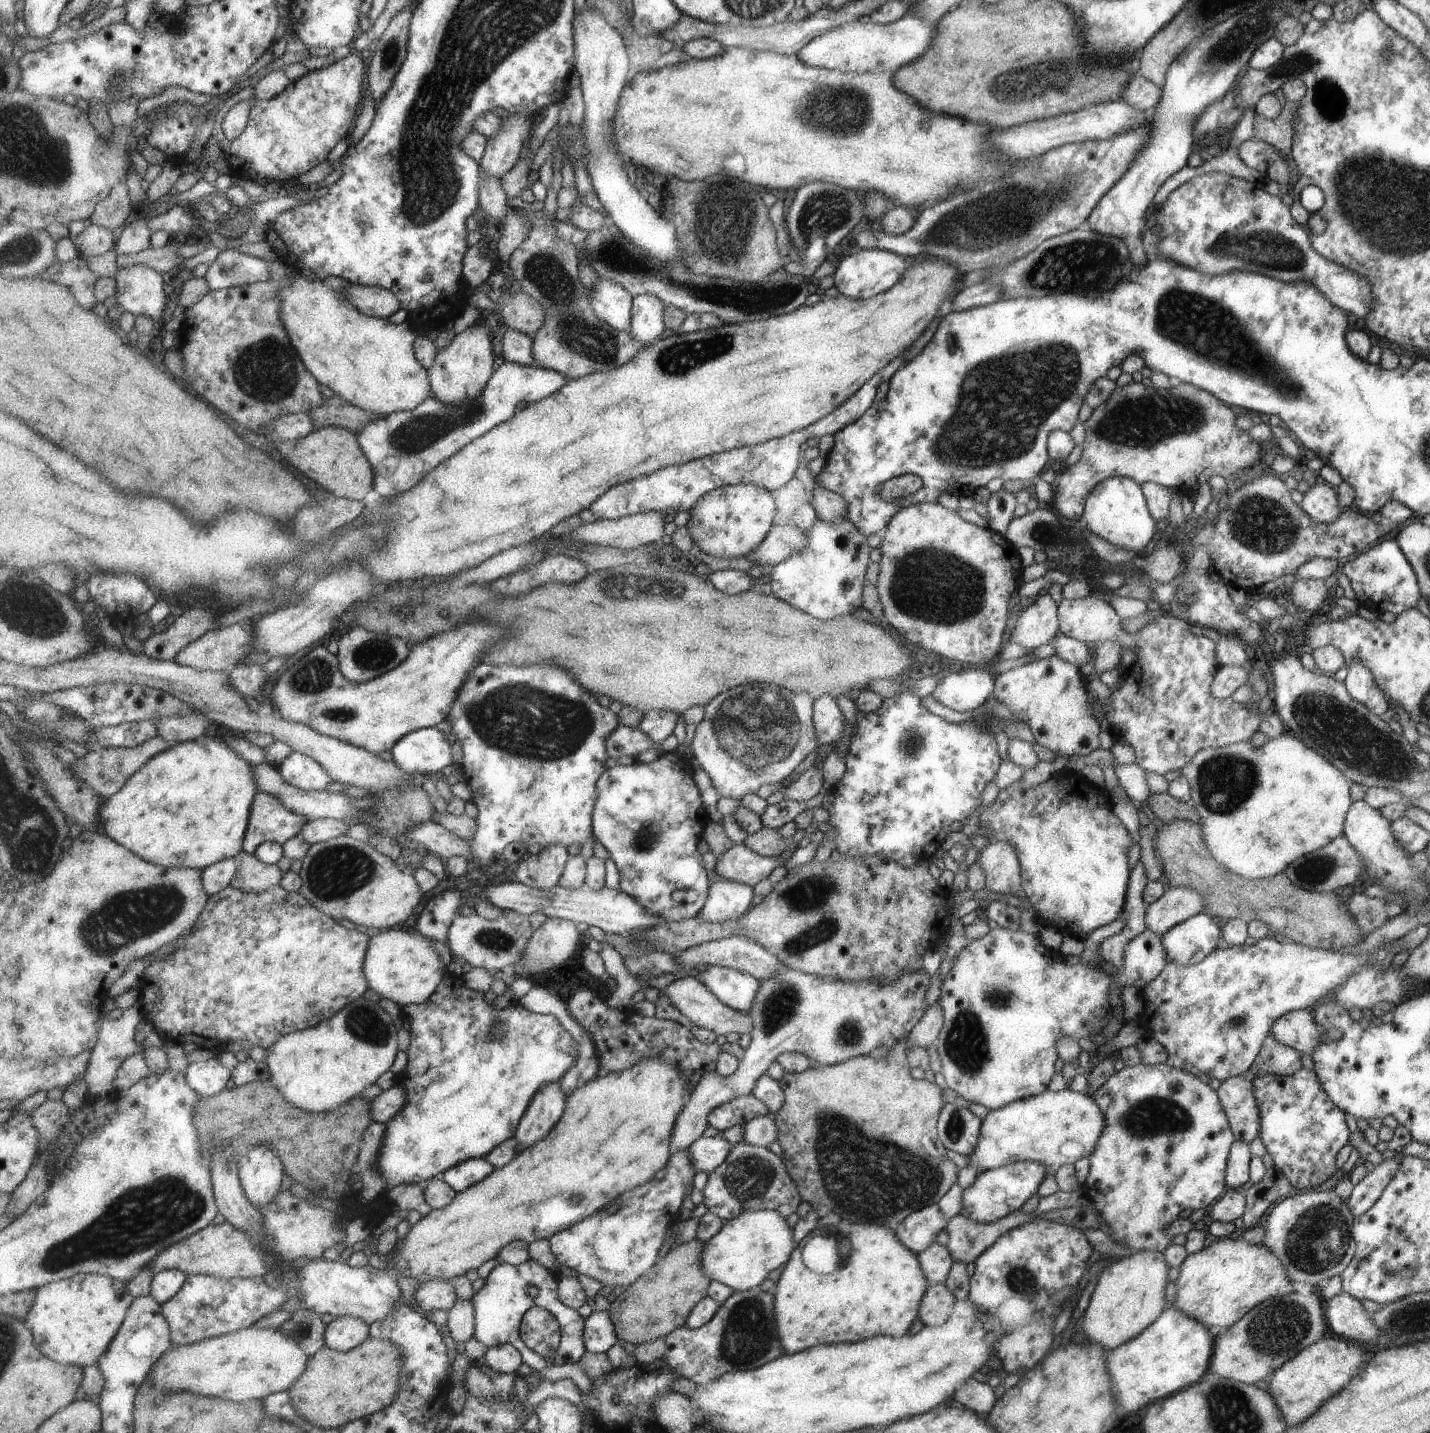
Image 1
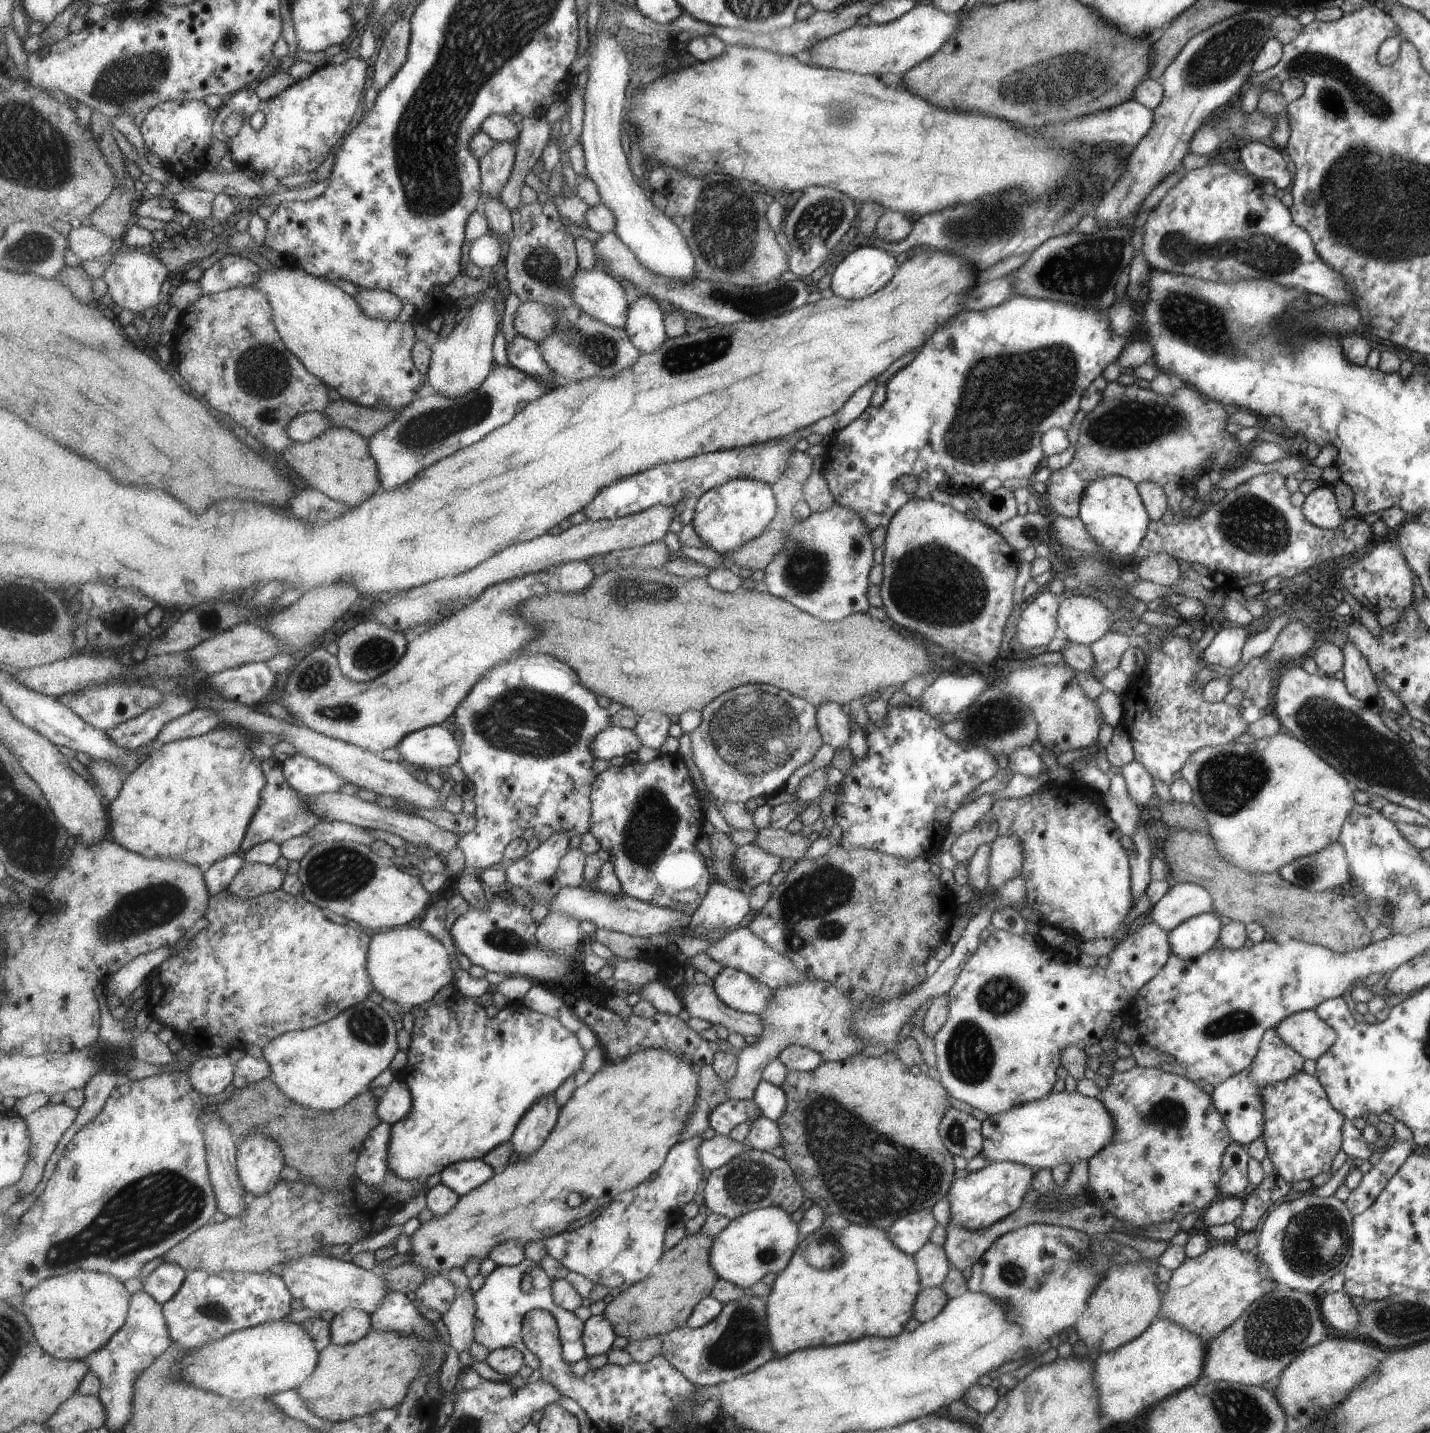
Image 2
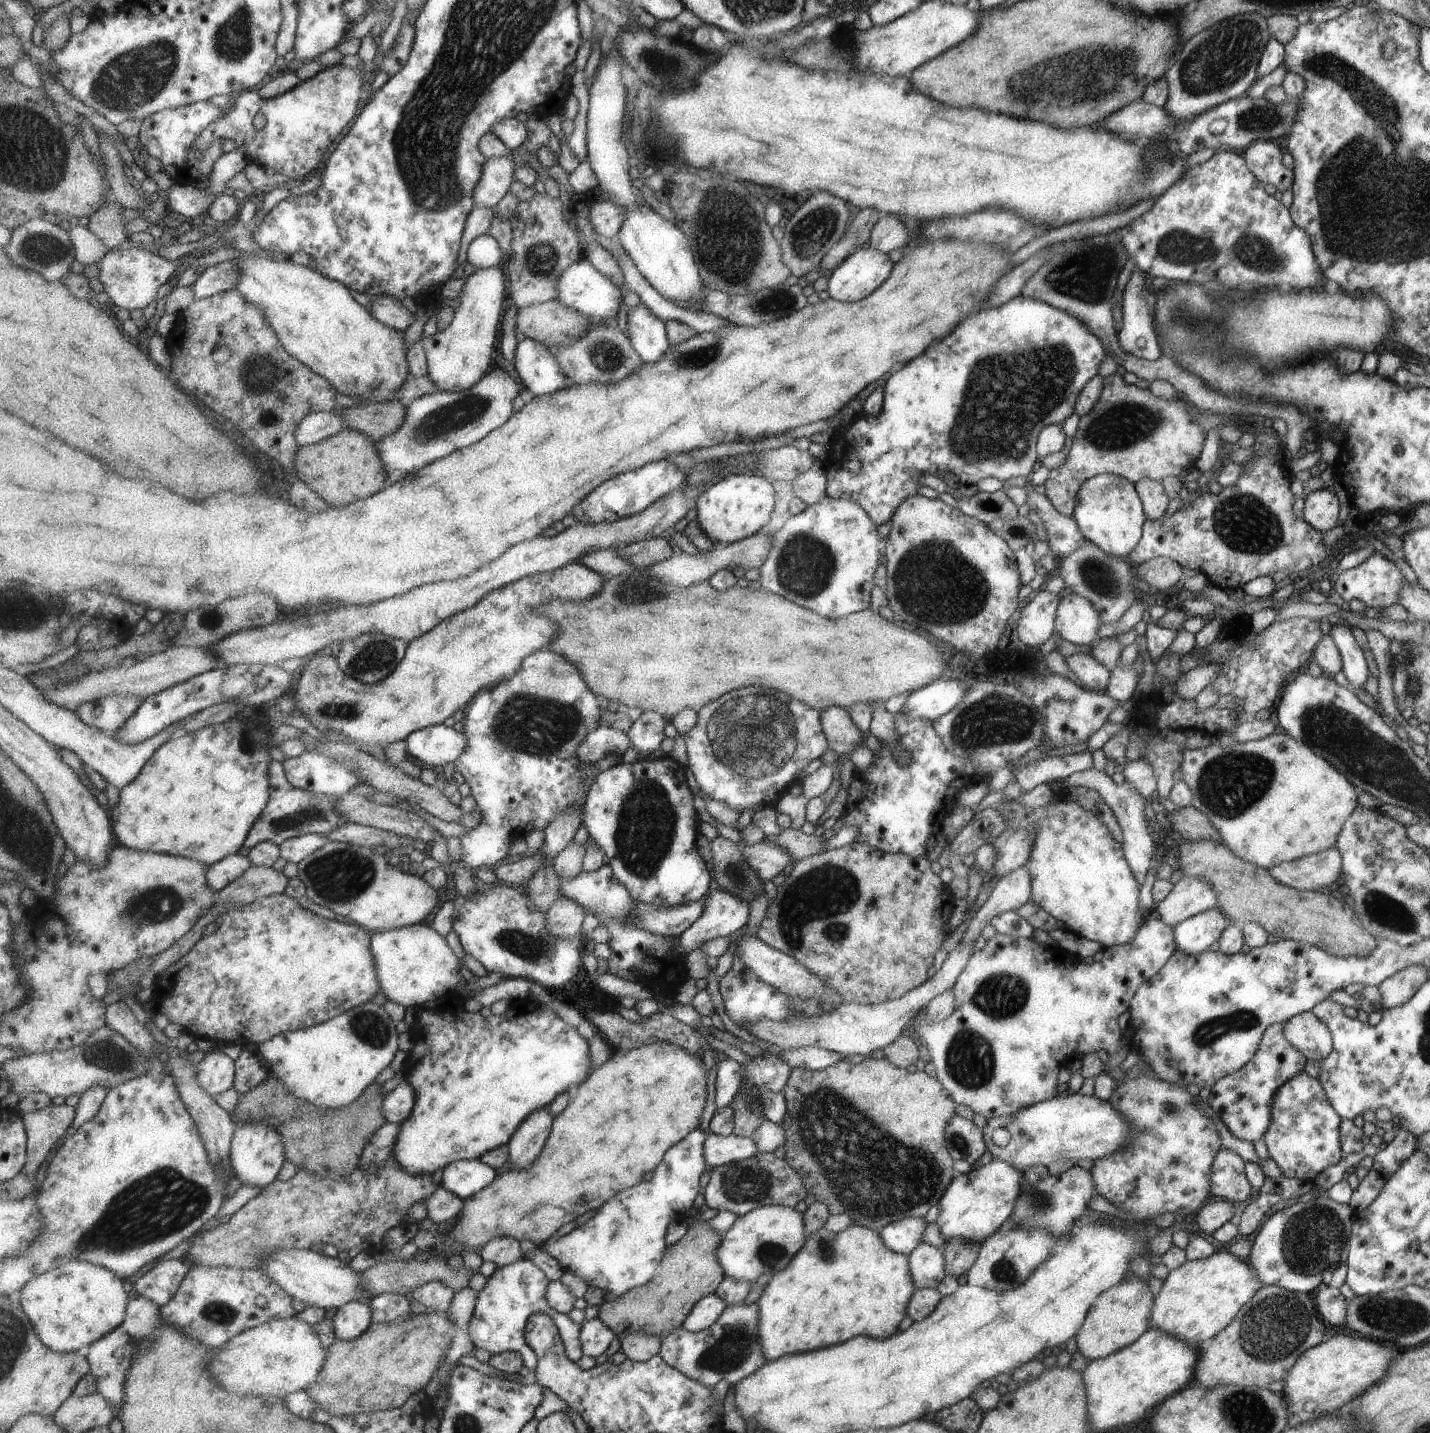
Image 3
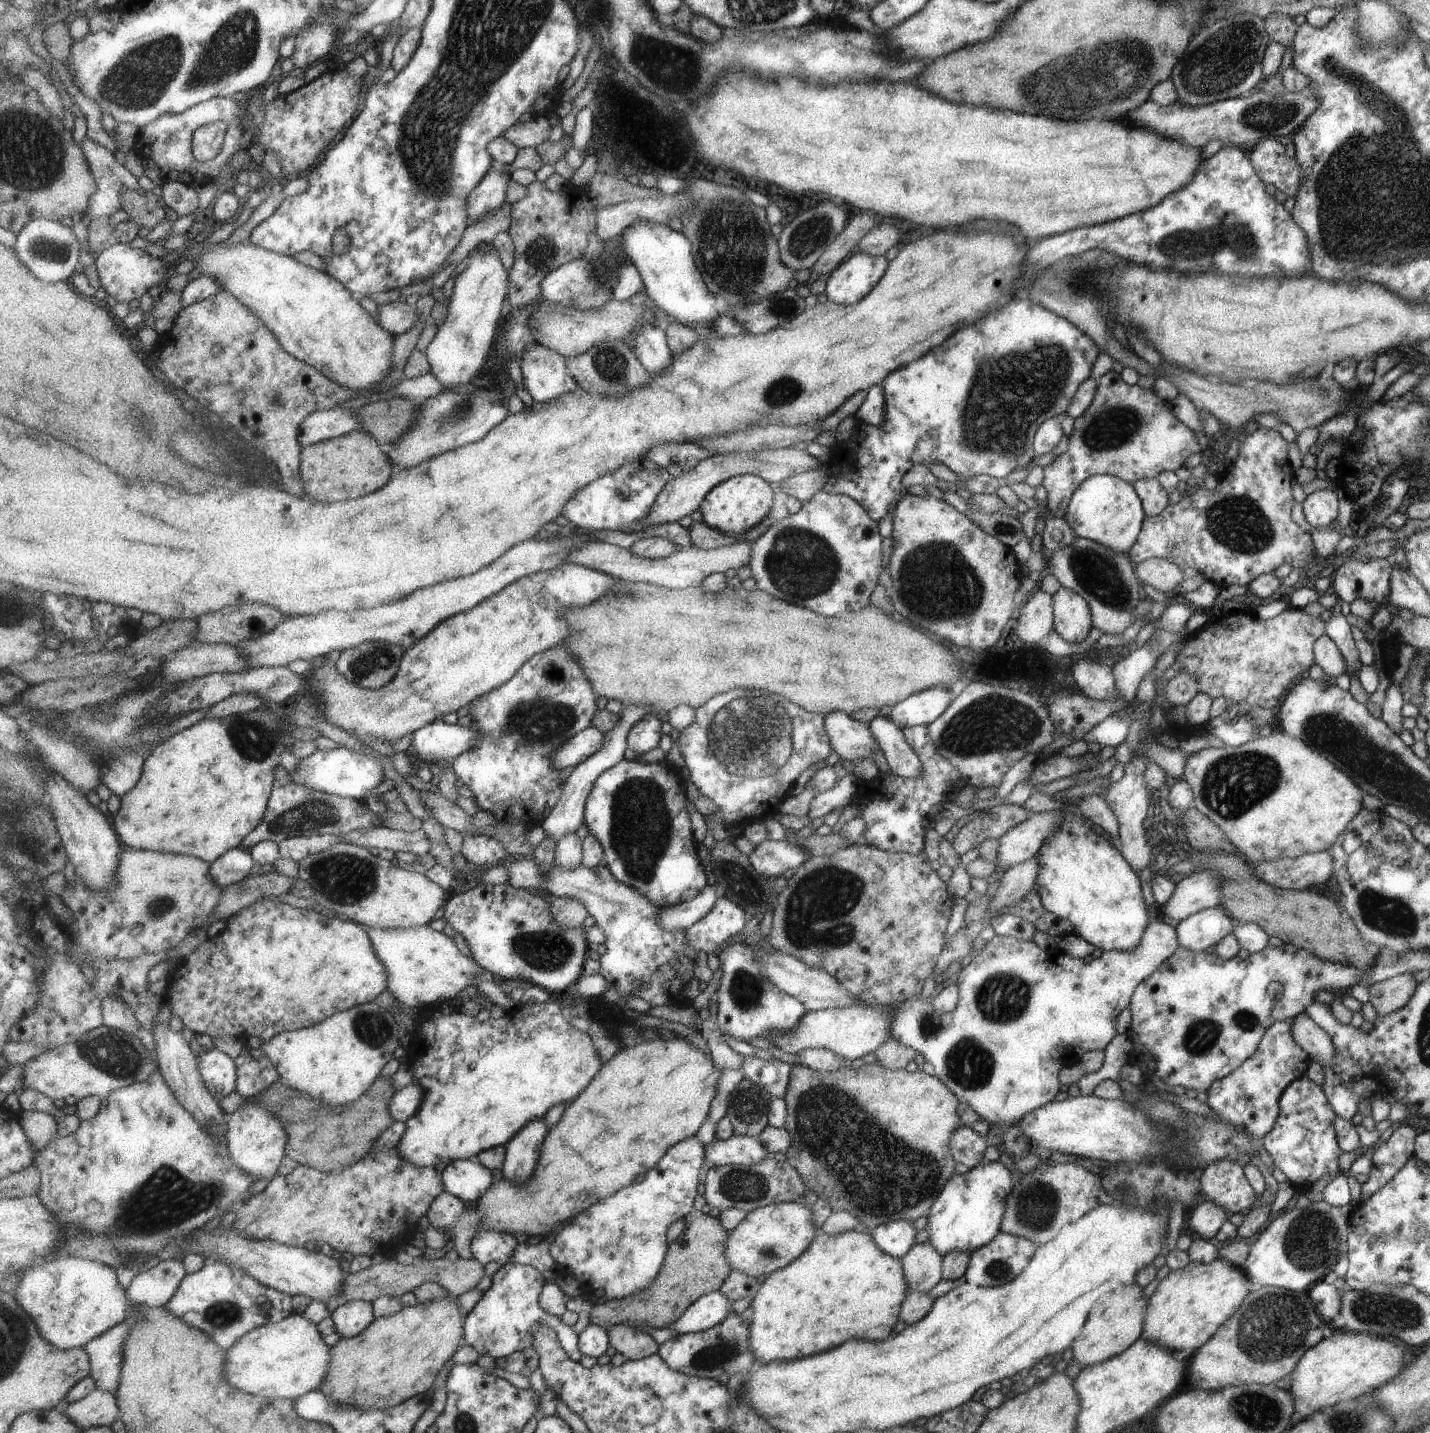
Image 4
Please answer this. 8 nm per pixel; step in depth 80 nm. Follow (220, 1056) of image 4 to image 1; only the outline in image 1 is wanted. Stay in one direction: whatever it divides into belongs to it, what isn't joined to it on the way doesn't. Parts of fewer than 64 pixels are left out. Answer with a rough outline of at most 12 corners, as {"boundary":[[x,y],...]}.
{"boundary":[[200,1054],[186,1070],[202,1097],[226,1090],[233,1070],[217,1055]]}

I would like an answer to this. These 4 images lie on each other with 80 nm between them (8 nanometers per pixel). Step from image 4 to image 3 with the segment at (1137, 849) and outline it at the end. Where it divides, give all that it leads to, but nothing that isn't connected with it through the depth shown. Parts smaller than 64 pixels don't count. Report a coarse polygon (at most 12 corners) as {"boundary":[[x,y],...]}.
{"boundary":[[1094,767],[1062,780],[1093,789],[1111,809],[1122,832],[1123,852],[1141,884],[1153,842],[1145,829],[1140,793],[1128,780],[1112,782]]}

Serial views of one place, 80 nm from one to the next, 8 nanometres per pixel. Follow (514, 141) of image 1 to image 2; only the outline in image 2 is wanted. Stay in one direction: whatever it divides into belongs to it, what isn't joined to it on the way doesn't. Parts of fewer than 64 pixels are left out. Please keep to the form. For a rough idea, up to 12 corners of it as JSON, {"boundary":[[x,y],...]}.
{"boundary":[[514,142],[481,158],[481,196],[500,196],[516,164]]}

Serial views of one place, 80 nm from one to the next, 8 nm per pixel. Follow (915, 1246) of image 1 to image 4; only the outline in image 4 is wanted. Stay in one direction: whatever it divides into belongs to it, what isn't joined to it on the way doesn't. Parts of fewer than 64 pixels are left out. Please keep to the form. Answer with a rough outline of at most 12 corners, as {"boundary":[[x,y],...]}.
{"boundary":[[910,1220],[868,1230],[874,1243],[901,1258],[915,1242]]}

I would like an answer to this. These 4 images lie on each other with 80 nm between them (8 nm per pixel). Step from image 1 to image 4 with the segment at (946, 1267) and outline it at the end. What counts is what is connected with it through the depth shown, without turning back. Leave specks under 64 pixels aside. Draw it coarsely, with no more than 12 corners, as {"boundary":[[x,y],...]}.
{"boundary":[[915,1243],[900,1261],[908,1292],[942,1278],[942,1256]]}

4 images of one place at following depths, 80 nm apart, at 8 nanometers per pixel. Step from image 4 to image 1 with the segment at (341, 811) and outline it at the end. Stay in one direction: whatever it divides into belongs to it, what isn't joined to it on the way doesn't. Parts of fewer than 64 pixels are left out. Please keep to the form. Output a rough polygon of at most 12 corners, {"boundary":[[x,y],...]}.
{"boundary":[[259,791],[243,851],[285,845],[302,834],[309,816]]}

